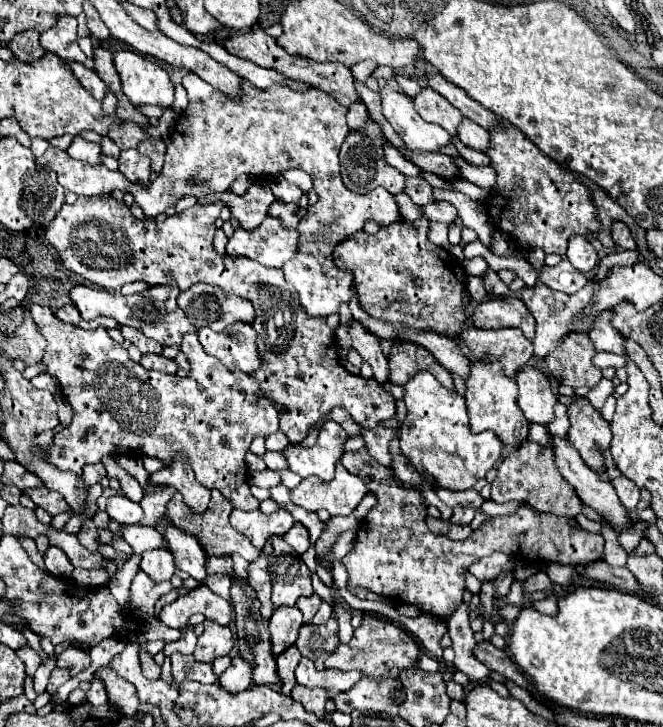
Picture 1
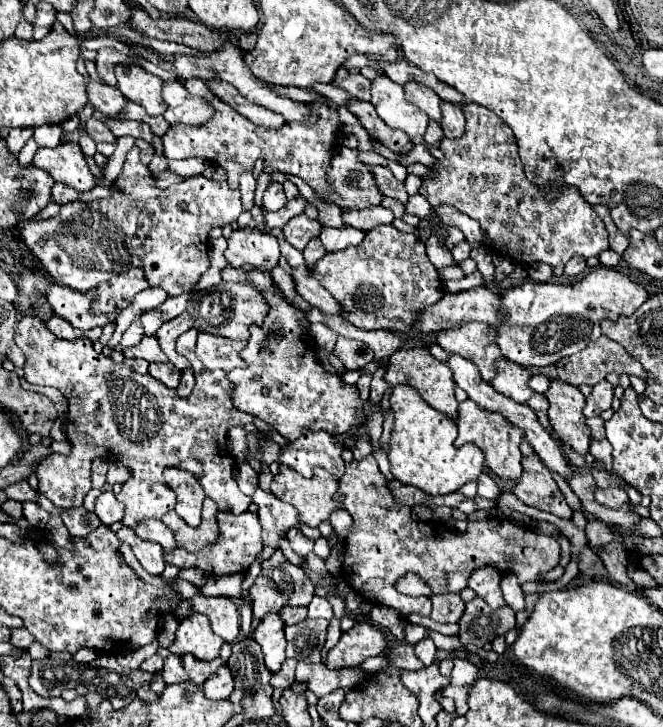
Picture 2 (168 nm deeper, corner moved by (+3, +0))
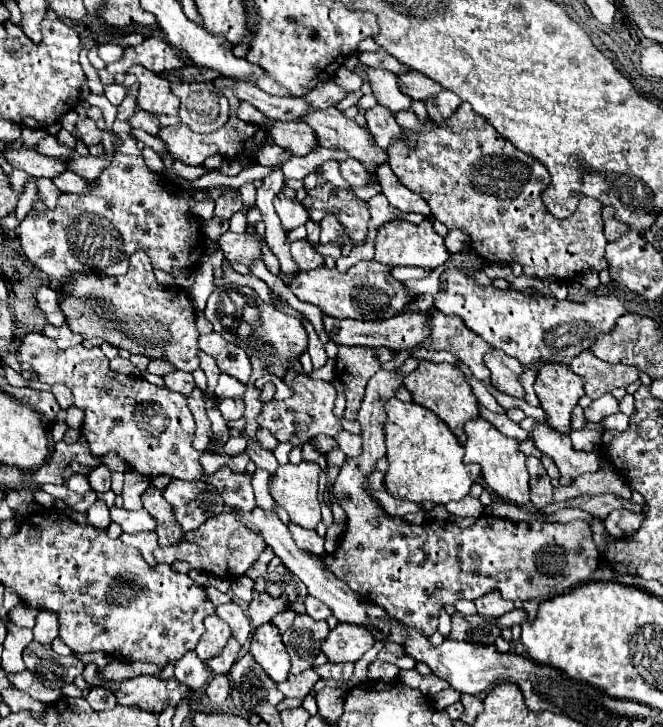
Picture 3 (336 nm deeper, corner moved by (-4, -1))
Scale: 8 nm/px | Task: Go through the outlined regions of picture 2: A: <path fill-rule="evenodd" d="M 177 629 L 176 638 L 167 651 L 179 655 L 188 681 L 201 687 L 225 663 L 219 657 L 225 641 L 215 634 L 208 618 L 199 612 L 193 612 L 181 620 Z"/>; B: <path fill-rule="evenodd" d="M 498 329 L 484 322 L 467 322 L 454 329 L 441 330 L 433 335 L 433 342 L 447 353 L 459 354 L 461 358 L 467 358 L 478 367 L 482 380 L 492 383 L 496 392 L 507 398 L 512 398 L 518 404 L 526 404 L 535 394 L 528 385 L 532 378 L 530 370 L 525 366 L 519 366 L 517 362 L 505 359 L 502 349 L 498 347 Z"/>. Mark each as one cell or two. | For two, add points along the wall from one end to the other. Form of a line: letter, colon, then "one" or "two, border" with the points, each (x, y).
A: two, border (179, 655), (187, 652), (204, 660), (218, 657)
B: two, border (504, 359), (501, 358), (496, 363), (497, 373), (493, 377), (492, 382)

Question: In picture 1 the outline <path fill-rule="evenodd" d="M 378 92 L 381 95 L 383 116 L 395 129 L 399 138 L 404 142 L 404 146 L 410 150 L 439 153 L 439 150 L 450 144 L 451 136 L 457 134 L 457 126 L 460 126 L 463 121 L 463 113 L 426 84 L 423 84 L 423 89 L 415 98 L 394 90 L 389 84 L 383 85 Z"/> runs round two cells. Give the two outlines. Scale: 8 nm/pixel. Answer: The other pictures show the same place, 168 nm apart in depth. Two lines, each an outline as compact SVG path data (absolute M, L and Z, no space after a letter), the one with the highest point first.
M389 84L383 85L378 92L381 95L382 114L405 147L416 152L439 153L439 150L450 144L452 135L437 124L425 122L407 94L394 90Z
M423 84L423 89L412 98L412 102L425 122L441 126L449 135L457 134L457 126L463 121L463 113L436 90Z

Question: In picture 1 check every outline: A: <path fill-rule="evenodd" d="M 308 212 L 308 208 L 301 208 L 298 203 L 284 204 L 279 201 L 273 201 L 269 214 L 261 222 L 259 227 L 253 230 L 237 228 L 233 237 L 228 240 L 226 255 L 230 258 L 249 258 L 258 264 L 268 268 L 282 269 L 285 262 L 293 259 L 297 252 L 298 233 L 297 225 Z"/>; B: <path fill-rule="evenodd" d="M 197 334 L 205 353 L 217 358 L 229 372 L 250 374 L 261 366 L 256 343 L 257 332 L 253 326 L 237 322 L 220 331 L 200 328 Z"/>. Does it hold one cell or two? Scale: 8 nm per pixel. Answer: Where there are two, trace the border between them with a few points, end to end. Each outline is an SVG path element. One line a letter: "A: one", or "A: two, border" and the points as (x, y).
A: two, border (268, 215), (276, 217), (283, 226), (295, 229)
B: one

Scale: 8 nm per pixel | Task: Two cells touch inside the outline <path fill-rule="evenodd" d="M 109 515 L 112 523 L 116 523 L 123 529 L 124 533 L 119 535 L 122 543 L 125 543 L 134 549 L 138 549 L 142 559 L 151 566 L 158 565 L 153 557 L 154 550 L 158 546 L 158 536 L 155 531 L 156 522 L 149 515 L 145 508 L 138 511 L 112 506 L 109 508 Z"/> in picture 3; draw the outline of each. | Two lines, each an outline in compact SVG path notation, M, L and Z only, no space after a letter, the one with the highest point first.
M112 506L109 508L109 515L112 523L116 523L128 534L139 533L141 531L155 530L156 522L149 515L145 508L138 511Z
M155 530L141 531L139 533L121 533L119 535L122 543L125 543L134 549L138 549L142 555L142 559L151 566L158 565L157 560L153 557L154 550L158 546L158 536Z

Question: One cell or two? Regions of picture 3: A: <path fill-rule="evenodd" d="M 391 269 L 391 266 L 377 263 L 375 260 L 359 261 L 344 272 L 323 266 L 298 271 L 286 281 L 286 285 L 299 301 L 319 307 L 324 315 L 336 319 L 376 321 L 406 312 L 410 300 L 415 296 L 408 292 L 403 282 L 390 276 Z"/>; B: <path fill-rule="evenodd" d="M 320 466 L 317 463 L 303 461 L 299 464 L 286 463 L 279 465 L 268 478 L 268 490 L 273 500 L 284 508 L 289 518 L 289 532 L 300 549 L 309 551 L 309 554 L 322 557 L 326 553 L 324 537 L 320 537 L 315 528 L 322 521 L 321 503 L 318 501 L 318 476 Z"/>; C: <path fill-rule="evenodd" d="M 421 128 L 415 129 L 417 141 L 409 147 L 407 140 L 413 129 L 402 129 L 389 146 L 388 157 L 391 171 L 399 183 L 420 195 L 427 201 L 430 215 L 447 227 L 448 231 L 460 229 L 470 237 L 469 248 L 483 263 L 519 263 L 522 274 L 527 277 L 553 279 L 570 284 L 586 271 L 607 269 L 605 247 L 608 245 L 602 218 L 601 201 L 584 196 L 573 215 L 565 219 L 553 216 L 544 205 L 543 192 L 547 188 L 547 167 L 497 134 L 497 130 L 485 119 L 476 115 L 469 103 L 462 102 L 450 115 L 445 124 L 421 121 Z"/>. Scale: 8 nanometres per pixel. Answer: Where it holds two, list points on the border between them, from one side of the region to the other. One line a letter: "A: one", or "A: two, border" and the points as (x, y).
A: one
B: two, border (289, 522), (295, 522), (314, 530)
C: one

